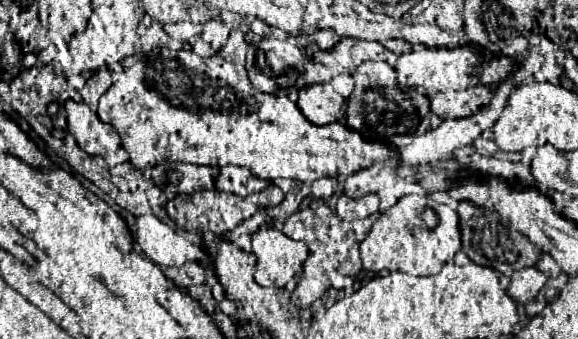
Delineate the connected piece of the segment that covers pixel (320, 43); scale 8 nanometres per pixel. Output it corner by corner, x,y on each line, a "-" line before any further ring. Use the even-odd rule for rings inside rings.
317,29
317,31
311,33
311,39
315,41
315,45
319,49
325,49
325,47
331,47
339,37
333,31
329,31
329,29

